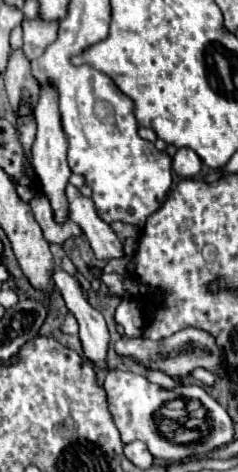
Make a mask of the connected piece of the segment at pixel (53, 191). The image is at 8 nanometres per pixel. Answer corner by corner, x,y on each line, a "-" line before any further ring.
42,90
38,98
38,110
36,110
36,122
38,122
38,132
36,132
36,142
32,146
32,164
34,172
40,184
40,190
52,204
52,214
56,224
64,224
68,220
68,200
66,200
66,186
70,178
70,168
66,162
66,136
62,134
62,126
58,126
58,110
54,110
54,94
50,90

